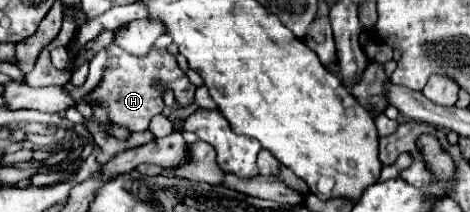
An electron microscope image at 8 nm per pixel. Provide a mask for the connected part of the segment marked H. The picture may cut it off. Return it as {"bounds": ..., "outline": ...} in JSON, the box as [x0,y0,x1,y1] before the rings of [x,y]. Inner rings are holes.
{"bounds":[87,45,195,131],"outline":[[[109,45],[111,57],[107,61],[105,73],[97,89],[87,97],[87,101],[93,105],[103,103],[109,109],[109,117],[113,123],[127,127],[129,131],[145,131],[149,127],[149,121],[153,115],[161,113],[163,99],[161,91],[163,87],[171,87],[175,91],[175,99],[185,107],[193,103],[195,85],[187,79],[187,75],[179,69],[177,59],[167,53],[167,49],[151,49],[147,57],[137,59],[133,55],[127,55],[117,45]],[[157,83],[157,87],[155,87]]]}

